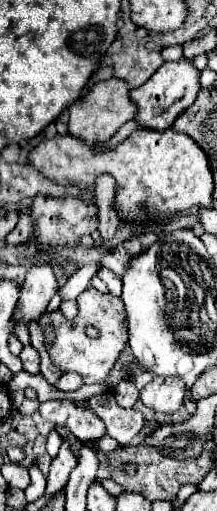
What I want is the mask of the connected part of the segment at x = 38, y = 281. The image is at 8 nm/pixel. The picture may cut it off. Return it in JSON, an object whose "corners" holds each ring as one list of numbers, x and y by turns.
{"corners":[[50,263,32,265,22,285,22,293,16,309,16,321,24,321,28,325,32,319,40,317,46,311,50,299,56,295,58,287,60,285,56,281,56,275]]}

